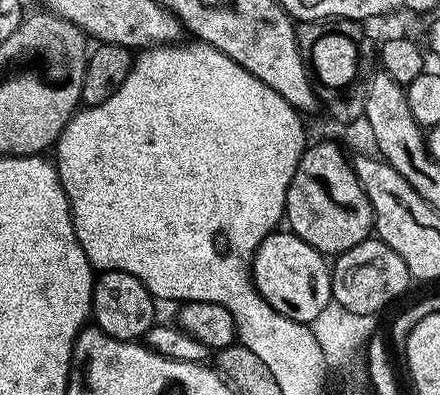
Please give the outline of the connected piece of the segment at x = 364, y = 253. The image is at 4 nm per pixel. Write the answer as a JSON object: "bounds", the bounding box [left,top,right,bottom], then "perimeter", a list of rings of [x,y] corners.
{"bounds":[332,238,411,317],"perimeter":[[[368,238],[352,246],[332,261],[333,300],[354,317],[369,316],[397,300],[411,285],[411,277],[403,258],[382,240]]]}

